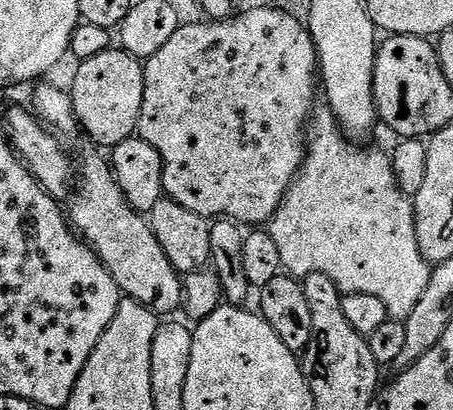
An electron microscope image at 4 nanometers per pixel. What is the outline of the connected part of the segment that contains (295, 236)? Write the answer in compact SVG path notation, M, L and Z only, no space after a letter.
M328 107L314 111L307 129L307 151L301 171L285 195L285 201L267 225L275 246L279 249L282 269L294 278L311 274L327 274L343 294L372 294L387 305L390 317L405 321L419 306L431 265L419 250L415 234L413 201L397 185L392 159L381 152L360 152L356 143L345 139L336 118Z

